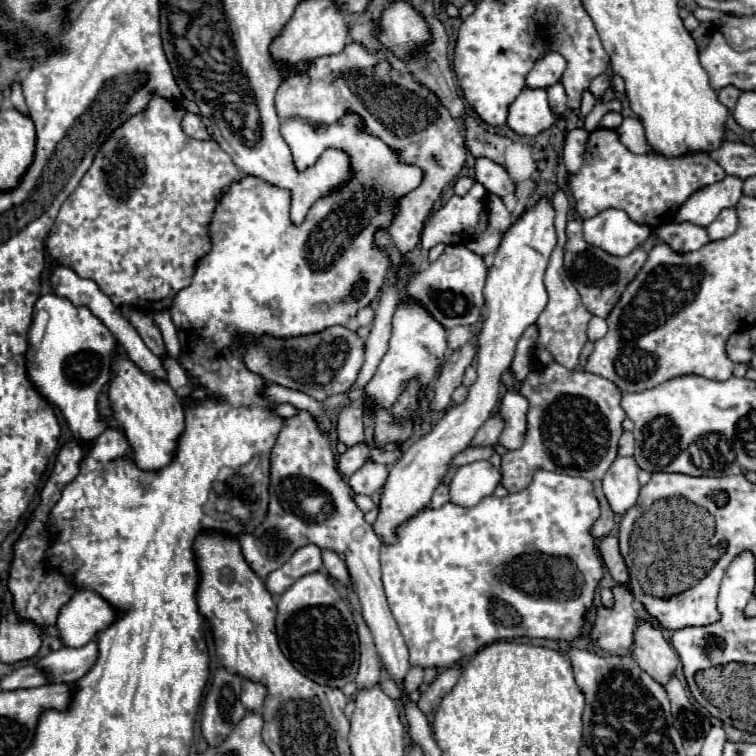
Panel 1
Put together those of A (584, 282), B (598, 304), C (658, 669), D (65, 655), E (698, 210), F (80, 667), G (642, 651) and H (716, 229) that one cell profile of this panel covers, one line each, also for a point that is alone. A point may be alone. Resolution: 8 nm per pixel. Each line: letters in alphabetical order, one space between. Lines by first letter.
A B
C G
D F
E
H

